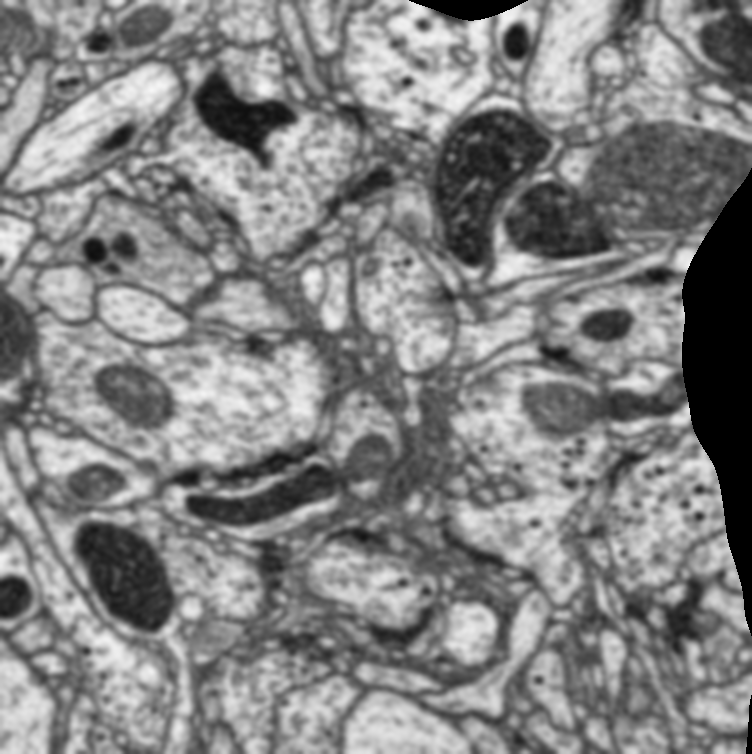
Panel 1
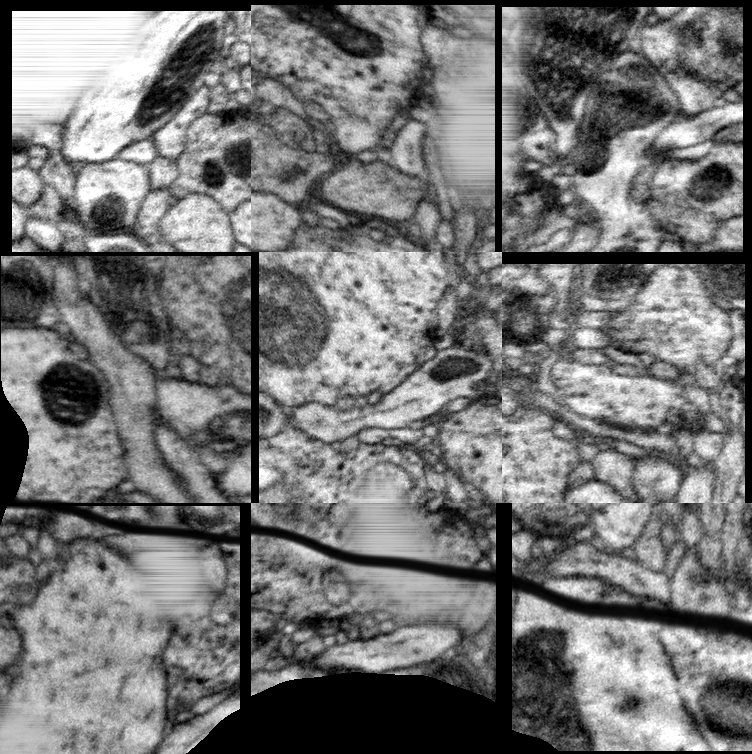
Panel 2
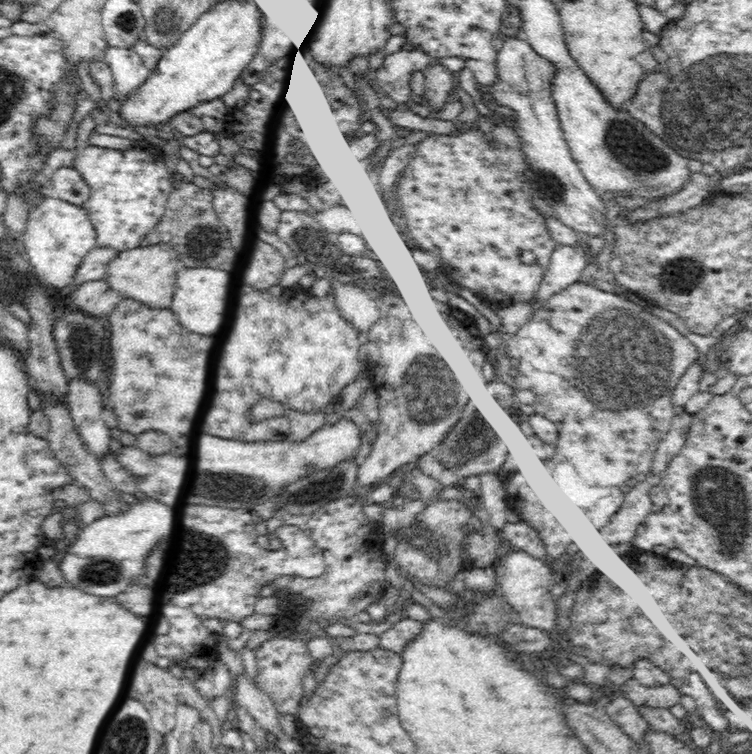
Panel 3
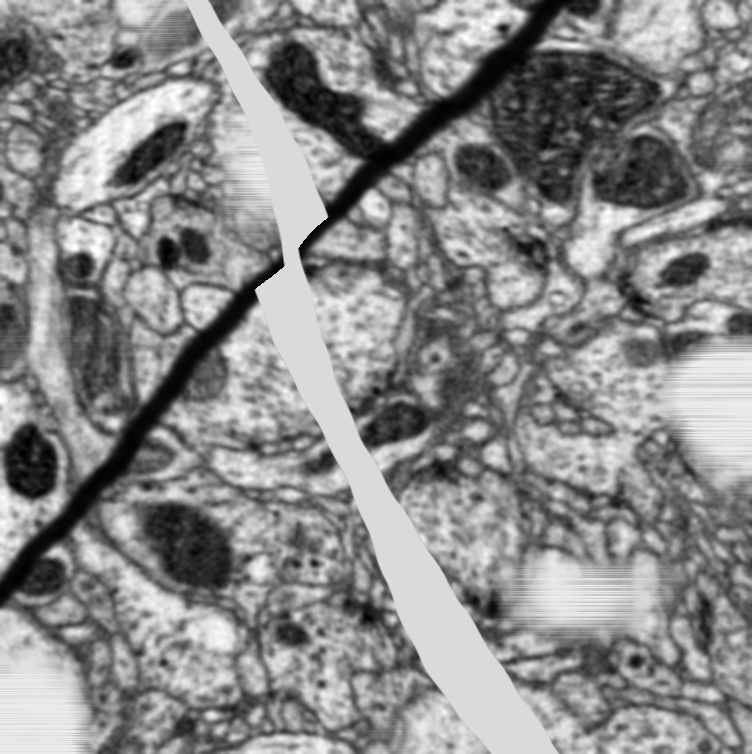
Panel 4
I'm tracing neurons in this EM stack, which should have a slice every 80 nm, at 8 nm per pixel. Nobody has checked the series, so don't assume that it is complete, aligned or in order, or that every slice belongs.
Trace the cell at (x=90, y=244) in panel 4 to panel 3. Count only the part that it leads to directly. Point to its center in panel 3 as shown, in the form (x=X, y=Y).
(x=57, y=236)

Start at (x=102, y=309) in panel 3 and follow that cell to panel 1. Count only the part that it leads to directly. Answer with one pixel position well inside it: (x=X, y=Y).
(x=20, y=286)

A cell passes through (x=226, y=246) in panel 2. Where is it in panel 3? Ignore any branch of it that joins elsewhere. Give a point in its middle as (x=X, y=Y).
(x=149, y=273)

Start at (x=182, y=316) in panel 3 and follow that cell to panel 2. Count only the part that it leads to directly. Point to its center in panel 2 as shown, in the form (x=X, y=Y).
(x=256, y=221)

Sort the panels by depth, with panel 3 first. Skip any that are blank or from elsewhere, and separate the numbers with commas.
3, 1, 4, 2

